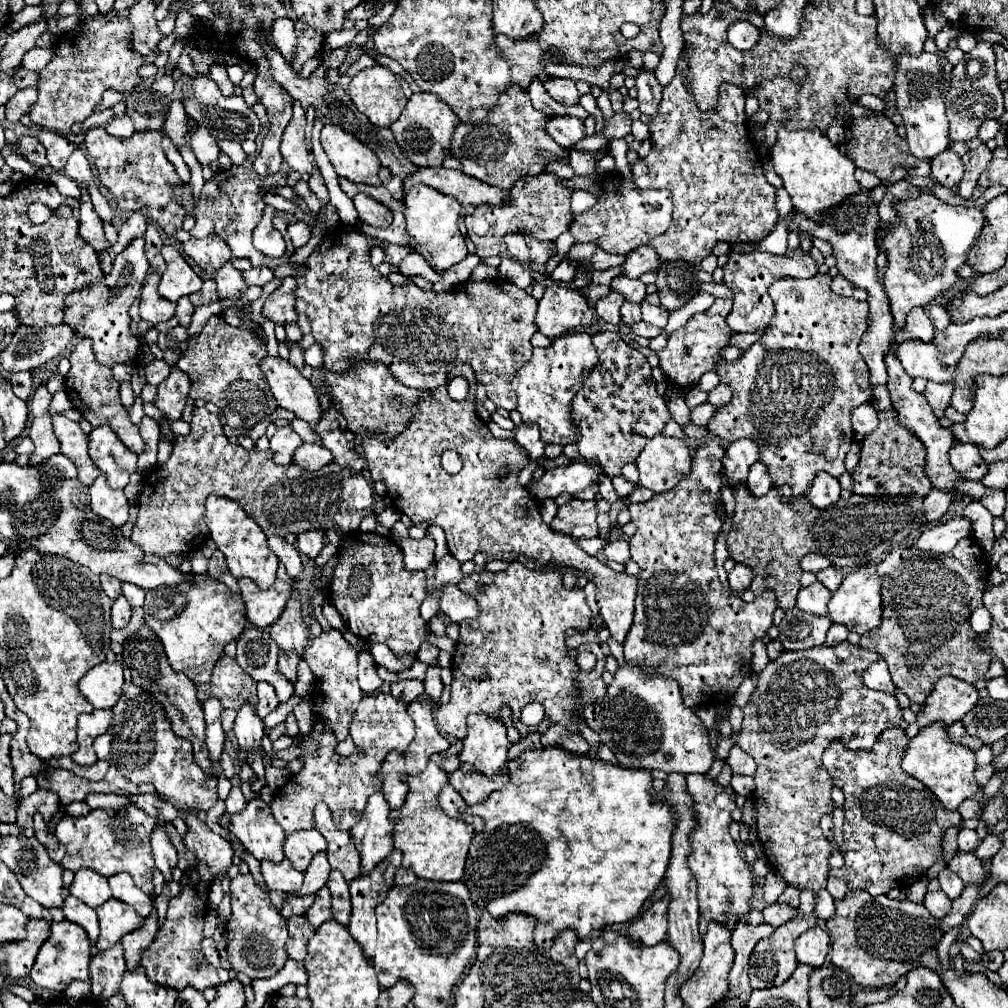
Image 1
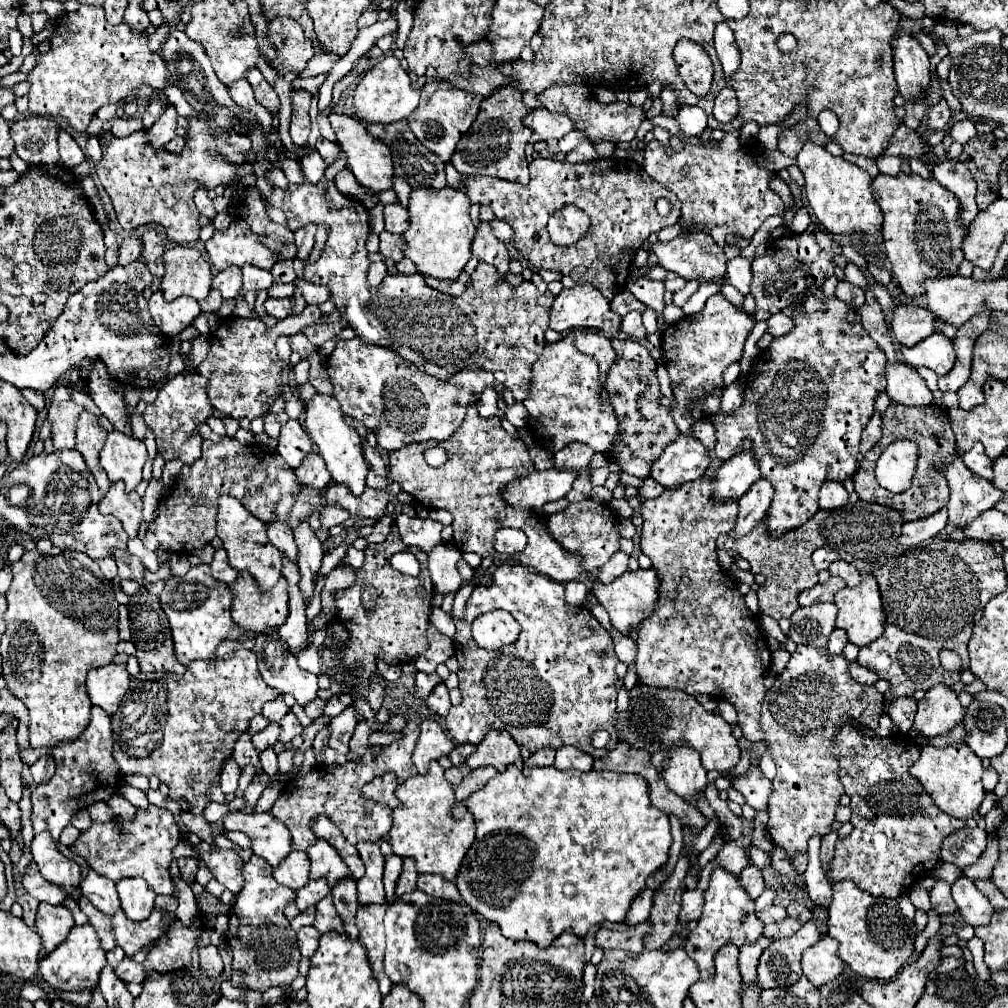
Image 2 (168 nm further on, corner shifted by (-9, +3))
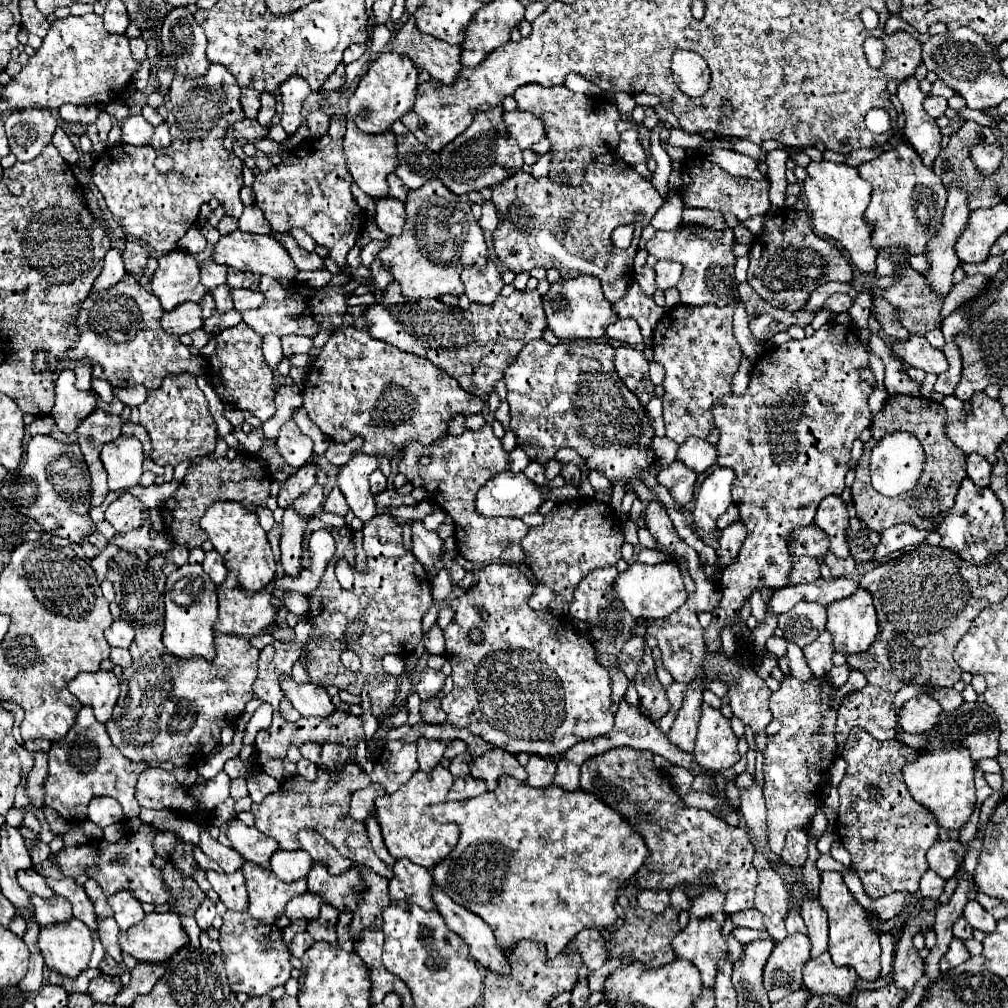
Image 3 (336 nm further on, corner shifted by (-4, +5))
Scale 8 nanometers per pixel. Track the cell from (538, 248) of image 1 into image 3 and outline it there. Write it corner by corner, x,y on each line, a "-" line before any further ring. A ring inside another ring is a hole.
598,160
590,162
584,170
584,180
580,186
560,184
560,182
554,182
550,176
534,178
532,174
520,170
512,178
504,180
502,184
490,186
490,190
492,190
490,200
496,206
498,218
500,218
498,228
492,232
492,244
494,244
494,250
502,264
506,264
516,274
528,272
528,270
540,266
540,268
556,268
564,280
572,280
576,276
596,276
602,282
602,290
604,290
604,296
608,302
616,302
624,296
628,282
634,276
632,262
638,252
640,230
650,224
656,210
664,204
662,196
656,192
652,182
648,182
630,164
626,164
622,160
616,160
612,164
604,164
-
638,210
644,212
644,220
642,220
642,224
634,226
634,240
632,240
630,248
626,248
626,250
616,248
610,238
612,230
618,226
624,226
624,224
632,224
634,212
638,212

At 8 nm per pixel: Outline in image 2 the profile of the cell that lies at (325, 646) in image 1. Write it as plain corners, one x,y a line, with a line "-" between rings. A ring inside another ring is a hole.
345,708
339,716
335,716
329,724
329,748
333,748
339,754
347,754
349,752
349,740
355,732
357,720
355,720
355,708

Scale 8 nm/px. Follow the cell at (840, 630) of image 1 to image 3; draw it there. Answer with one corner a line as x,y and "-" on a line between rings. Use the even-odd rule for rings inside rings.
822,632
812,644
808,644
804,648
806,662
812,670
812,674
816,674
816,676
826,676
830,672
832,654
834,654
834,646
832,646
832,636
828,632

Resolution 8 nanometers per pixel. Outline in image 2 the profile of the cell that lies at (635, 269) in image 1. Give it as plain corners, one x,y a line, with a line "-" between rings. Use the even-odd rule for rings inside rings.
691,232
671,242
657,242
657,258
665,270
677,272
685,280
719,280
727,276
727,256
705,232

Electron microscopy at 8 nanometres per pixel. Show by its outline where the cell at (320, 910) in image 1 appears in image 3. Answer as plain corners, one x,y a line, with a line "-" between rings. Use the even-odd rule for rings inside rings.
322,902
320,916
316,920
308,920
306,932
314,940
326,940
330,944
336,944
336,918
338,910
334,906
328,906
328,902

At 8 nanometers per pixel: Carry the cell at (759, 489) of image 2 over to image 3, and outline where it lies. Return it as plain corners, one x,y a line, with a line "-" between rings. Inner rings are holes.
742,520
732,522
728,528
722,530
720,548
718,548
718,556
720,556
718,564
720,564
722,568
726,568
726,566
728,566
728,564
738,556
740,546
742,546
746,534
748,534
748,532
746,532
746,526
744,526

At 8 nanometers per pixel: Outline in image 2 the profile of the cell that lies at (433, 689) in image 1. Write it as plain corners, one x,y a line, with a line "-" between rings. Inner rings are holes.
439,684
439,686
435,688
435,692
433,692
425,702
427,702
427,706
429,706
429,710
431,710
433,714
437,714
439,718
445,718
447,712
449,712
449,708
451,708
447,686
445,686
445,684

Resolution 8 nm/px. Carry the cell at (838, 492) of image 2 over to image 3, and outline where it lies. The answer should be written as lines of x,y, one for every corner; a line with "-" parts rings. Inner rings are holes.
826,496
816,512
814,524
820,526
830,536
830,552
838,558
848,558
848,546
844,540
844,528
848,524
846,504
840,496

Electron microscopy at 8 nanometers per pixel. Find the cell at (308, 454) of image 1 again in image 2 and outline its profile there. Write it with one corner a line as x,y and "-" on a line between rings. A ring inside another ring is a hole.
315,452
303,460
303,464
295,470
295,476
301,486
309,486
309,488
317,488
317,490
325,488
331,482
331,476
329,476
329,470
325,468
325,462

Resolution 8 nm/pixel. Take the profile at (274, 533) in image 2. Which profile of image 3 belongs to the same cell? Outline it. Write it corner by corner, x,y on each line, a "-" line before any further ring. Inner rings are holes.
258,506
258,508
256,508
256,514
258,514
258,518
260,518
260,524
262,524
264,532
270,532
270,530
276,526
276,520
274,520
272,512
270,512
266,506

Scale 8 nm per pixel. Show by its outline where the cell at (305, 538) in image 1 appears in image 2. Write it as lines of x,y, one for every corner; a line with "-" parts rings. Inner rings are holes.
327,506
321,514
321,526
327,530
335,524
341,524
349,518
349,512
345,512
345,508
337,508
337,506

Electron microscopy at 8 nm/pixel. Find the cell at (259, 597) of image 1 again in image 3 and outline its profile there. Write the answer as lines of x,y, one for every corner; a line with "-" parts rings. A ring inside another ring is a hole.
230,572
228,578
218,586
218,602
220,602
220,612
216,620
216,632
218,634
234,634
242,638
252,638
260,632
264,632
276,618
276,606
272,604
272,594
268,590
264,592
246,592
240,582
236,572

